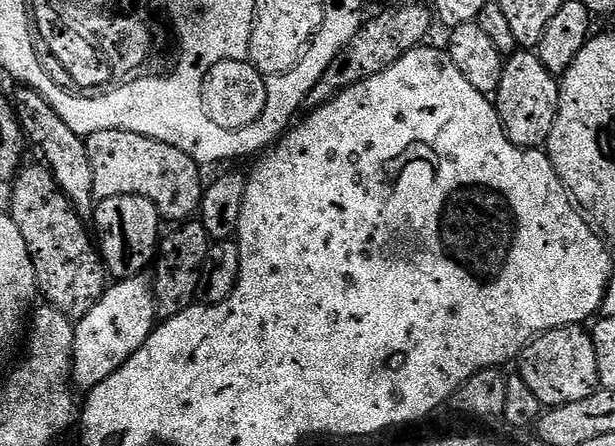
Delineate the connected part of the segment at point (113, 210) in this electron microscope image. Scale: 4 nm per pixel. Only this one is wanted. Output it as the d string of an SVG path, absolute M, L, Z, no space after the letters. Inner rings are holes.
M129 195L105 200L105 204L93 210L95 216L94 233L101 239L113 237L113 250L104 247L98 249L99 256L107 267L107 273L112 279L132 278L144 273L147 265L154 263L161 241L159 209L145 196Z

